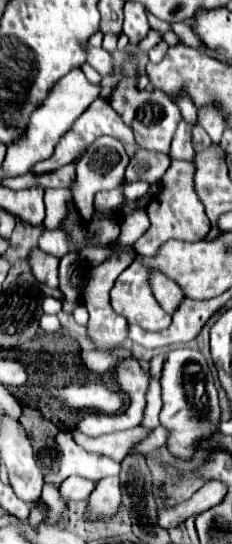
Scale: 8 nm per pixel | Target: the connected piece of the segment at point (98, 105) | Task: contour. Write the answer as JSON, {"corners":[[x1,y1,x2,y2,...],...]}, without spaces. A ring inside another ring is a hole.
{"corners":[[95,99,95,101,87,107,87,113,83,113,83,117,79,117,79,121,75,121,75,129,71,129,71,133,67,133,67,137,63,137,63,141,59,141,59,145,55,147,55,153,53,153,47,161,37,163,37,165,31,169,33,175,41,175,41,173,55,171,55,169,59,169,59,167,63,167,63,165,67,165,67,163,79,159,79,157,95,143,95,139,101,137,101,135,113,135,113,137,117,137,117,139,121,139,121,141,125,141,125,143,137,147,135,137,133,137,133,131,123,123,123,119,119,117,119,113,117,113,111,105,107,105,105,99]]}

